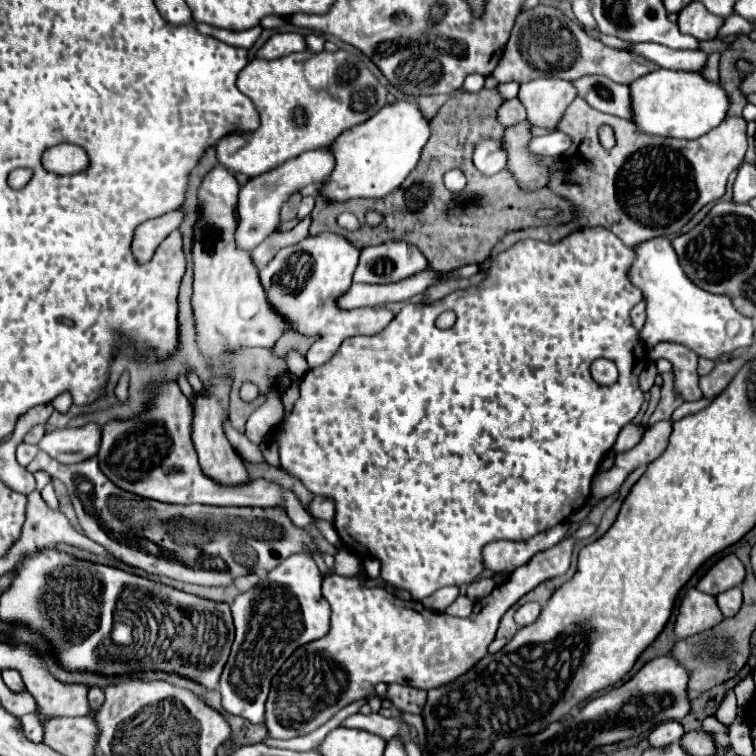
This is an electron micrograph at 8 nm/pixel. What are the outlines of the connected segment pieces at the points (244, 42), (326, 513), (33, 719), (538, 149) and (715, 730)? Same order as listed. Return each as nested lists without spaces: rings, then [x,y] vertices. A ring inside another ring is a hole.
[[[204,27],[202,29],[204,33],[210,33],[210,35],[214,35],[216,39],[220,39],[220,41],[224,41],[226,45],[236,45],[236,47],[250,47],[256,39],[258,39],[258,35],[260,35],[260,31],[262,31],[262,27],[252,27],[252,29],[248,29],[248,31],[226,31],[226,29],[212,29],[212,27]]]
[[[314,497],[314,501],[308,505],[308,511],[314,517],[318,517],[318,519],[332,521],[332,517],[334,517],[334,503],[330,499],[324,499],[324,497]]]
[[[24,715],[20,717],[20,723],[22,723],[22,729],[24,729],[24,735],[28,739],[32,739],[34,743],[40,743],[42,741],[42,723],[40,723],[40,717],[38,715]]]
[[[554,131],[544,137],[532,137],[528,149],[532,153],[540,153],[543,156],[561,156],[571,145],[571,139],[568,135]]]
[[[714,715],[708,716],[703,721],[702,727],[706,732],[711,733],[712,735],[717,735],[719,733],[728,735],[729,732],[728,726],[720,723]]]

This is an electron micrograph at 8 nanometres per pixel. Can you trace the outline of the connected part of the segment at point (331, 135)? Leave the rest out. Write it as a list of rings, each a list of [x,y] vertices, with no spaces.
[[[300,51],[274,61],[254,59],[240,71],[236,85],[246,97],[252,99],[260,115],[260,125],[256,131],[244,131],[244,133],[232,131],[224,135],[216,143],[216,157],[218,163],[228,171],[242,173],[248,177],[258,177],[260,173],[268,173],[280,167],[280,163],[298,157],[308,149],[328,147],[342,131],[352,129],[354,125],[360,125],[368,121],[372,115],[376,115],[378,109],[386,105],[386,93],[388,93],[386,87],[370,73],[370,69],[354,53],[348,51],[334,51],[334,53]]]

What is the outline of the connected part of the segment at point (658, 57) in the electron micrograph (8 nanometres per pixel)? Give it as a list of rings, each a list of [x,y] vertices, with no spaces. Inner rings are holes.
[[[632,43],[628,51],[672,71],[700,71],[706,63],[706,55],[702,51],[672,51],[658,43]]]

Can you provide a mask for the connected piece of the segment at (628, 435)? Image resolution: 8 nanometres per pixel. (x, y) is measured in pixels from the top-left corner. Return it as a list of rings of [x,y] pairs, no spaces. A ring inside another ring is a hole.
[[[634,423],[624,425],[624,427],[622,427],[622,431],[618,433],[618,439],[616,439],[616,443],[614,443],[612,451],[622,453],[622,451],[632,449],[632,447],[640,441],[642,433],[644,433],[644,427],[642,427],[642,425],[634,425]]]

